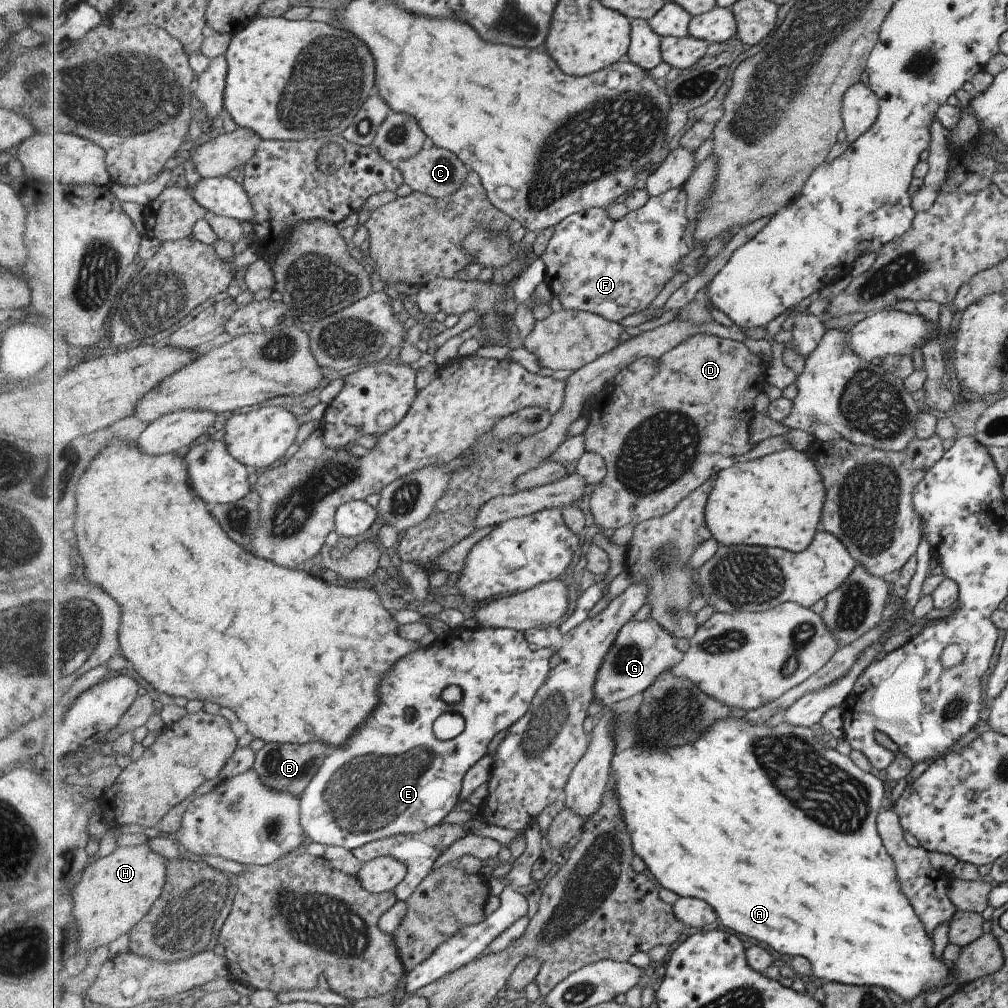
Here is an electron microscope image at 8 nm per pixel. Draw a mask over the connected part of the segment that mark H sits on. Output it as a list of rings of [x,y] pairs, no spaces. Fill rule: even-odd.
[[[149,844],[135,846],[119,846],[115,852],[109,856],[97,859],[91,863],[83,874],[79,884],[69,892],[63,904],[71,911],[73,920],[79,924],[79,937],[71,947],[67,966],[70,968],[70,975],[79,980],[77,974],[87,964],[89,953],[100,946],[105,946],[119,938],[122,934],[127,934],[133,930],[149,914],[151,907],[162,897],[167,882],[167,861],[166,858],[153,852]]]

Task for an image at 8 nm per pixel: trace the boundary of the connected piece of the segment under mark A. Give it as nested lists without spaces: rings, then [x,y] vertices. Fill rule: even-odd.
[[[638,711],[633,714],[615,714],[613,738],[617,748],[612,762],[611,784],[619,796],[634,854],[645,860],[648,870],[661,887],[679,894],[680,897],[697,896],[705,902],[711,902],[711,906],[719,910],[721,924],[743,936],[763,940],[781,954],[801,954],[809,958],[811,978],[855,986],[879,986],[883,990],[891,990],[898,994],[905,1002],[913,1000],[925,990],[929,992],[947,984],[950,962],[933,956],[933,942],[923,930],[919,918],[915,916],[911,903],[901,892],[899,882],[895,878],[894,862],[883,848],[876,830],[876,816],[883,810],[881,802],[887,795],[886,785],[881,777],[859,769],[847,755],[837,752],[834,746],[831,750],[823,748],[823,744],[815,740],[811,732],[814,726],[791,726],[784,721],[776,726],[768,726],[768,722],[751,722],[750,718],[723,718],[715,722],[713,728],[707,730],[705,736],[699,738],[695,744],[663,748],[651,746],[651,742],[647,743],[647,738],[639,734],[637,724]]]

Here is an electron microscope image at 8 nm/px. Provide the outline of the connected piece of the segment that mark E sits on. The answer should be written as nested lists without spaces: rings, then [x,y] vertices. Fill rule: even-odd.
[[[463,626],[449,629],[439,636],[435,642],[428,647],[419,648],[415,652],[411,652],[406,657],[401,658],[386,676],[383,677],[381,684],[379,684],[379,696],[381,696],[381,704],[375,708],[375,712],[371,714],[369,720],[359,726],[359,730],[355,732],[354,737],[347,742],[347,746],[339,746],[339,750],[335,748],[331,751],[327,760],[323,762],[323,766],[315,774],[315,778],[311,780],[311,784],[307,786],[305,792],[302,794],[302,824],[303,830],[307,832],[309,841],[319,842],[321,844],[335,844],[338,847],[345,847],[349,850],[361,849],[362,846],[389,837],[399,836],[399,834],[417,834],[423,833],[427,830],[433,829],[438,825],[444,824],[446,820],[450,819],[457,811],[458,803],[462,799],[463,779],[466,774],[485,757],[489,750],[491,743],[494,740],[501,738],[511,726],[518,720],[521,720],[527,711],[531,708],[535,696],[539,690],[542,689],[543,684],[550,676],[551,672],[551,656],[559,654],[559,651],[553,647],[536,648],[531,650],[529,642],[523,636],[524,632],[508,628],[491,628],[491,627],[477,627],[464,628]],[[449,686],[459,686],[462,689],[462,700],[456,704],[447,704],[443,700],[443,692]],[[445,712],[457,712],[465,719],[465,730],[451,740],[441,740],[435,736],[434,724],[435,721]]]

